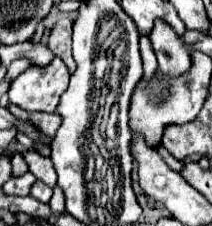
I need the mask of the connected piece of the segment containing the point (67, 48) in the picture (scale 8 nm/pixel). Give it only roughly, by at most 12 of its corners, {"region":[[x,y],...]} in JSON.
{"region":[[73,18],[55,24],[49,36],[49,48],[61,58],[73,74],[71,56]]}

